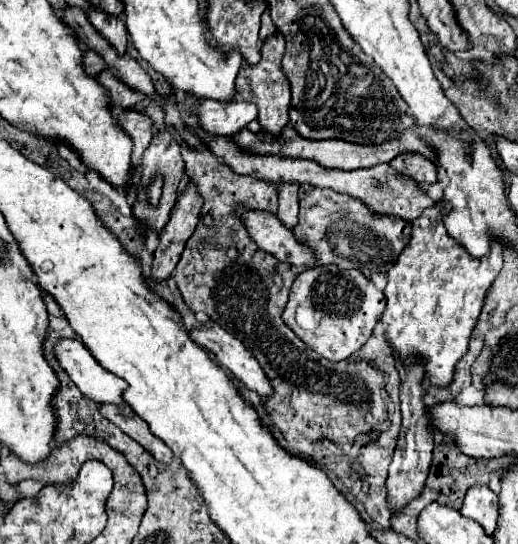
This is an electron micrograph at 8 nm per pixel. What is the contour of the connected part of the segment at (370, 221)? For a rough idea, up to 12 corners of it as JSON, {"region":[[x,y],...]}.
{"region":[[302,185],[294,237],[318,265],[386,273],[410,223]]}

